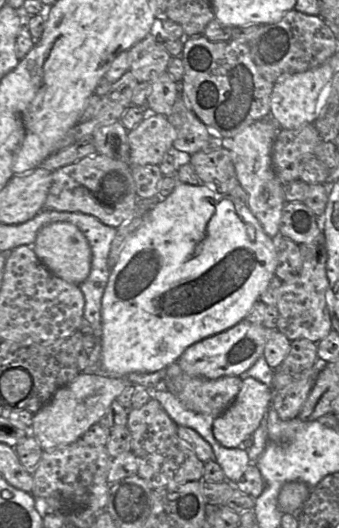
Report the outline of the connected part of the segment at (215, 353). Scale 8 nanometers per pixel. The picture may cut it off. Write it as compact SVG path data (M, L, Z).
M246 320L241 321L234 327L207 337L195 344L189 346L177 360L177 364L182 371L190 376L202 377L206 379L218 379L224 376L241 376L246 372L254 363L263 356L264 348L269 332L275 329L267 329L264 325L255 325Z

